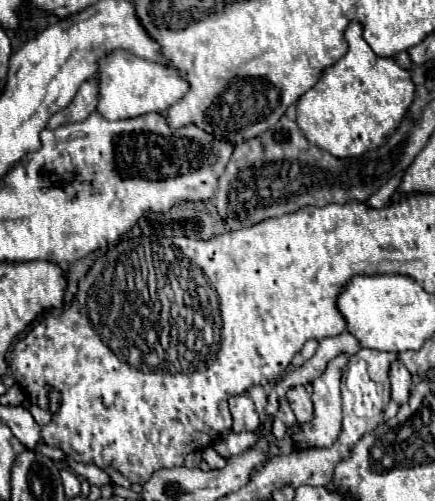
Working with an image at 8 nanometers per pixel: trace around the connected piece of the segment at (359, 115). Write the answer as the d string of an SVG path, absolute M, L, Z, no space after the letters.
M350 23L346 29L346 41L348 41L348 53L336 61L330 69L324 71L322 79L308 89L298 99L298 117L296 123L304 131L310 145L316 145L334 157L358 157L364 155L370 149L378 149L386 143L386 137L398 129L402 117L406 115L406 109L414 101L414 81L410 81L410 71L402 69L394 57L378 57L370 45L362 37L362 25Z

